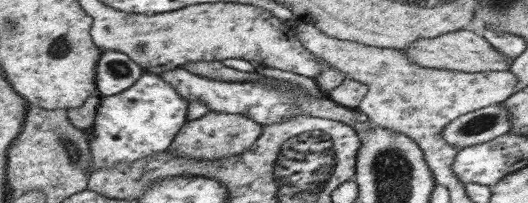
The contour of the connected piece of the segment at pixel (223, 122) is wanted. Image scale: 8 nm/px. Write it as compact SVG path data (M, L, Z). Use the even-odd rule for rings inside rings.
M207 111L203 116L186 122L165 151L171 152L172 156L189 156L197 160L214 160L226 156L235 158L254 144L262 130L262 125L245 115Z

